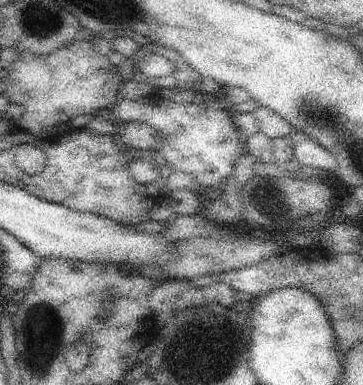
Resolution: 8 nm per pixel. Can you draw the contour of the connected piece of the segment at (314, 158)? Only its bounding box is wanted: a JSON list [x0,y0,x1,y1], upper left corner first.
[293,133,335,169]

